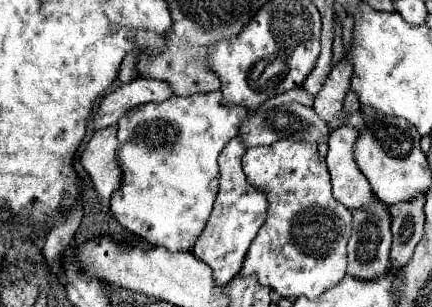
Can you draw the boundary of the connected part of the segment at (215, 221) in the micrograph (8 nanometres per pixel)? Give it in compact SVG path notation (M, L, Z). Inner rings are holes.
M239 135L235 139L231 139L227 143L227 147L223 149L223 153L219 157L219 169L221 169L219 193L217 193L211 217L205 225L205 231L201 233L201 237L197 239L197 243L193 247L193 255L197 259L205 261L213 269L215 285L219 285L219 287L227 285L229 279L233 279L239 273L239 269L243 267L243 257L247 255L251 241L255 239L255 235L259 233L261 225L267 219L267 207L269 207L267 197L263 191L259 191L257 187L253 187L247 181L247 177L241 169L243 153L245 153L245 145Z

